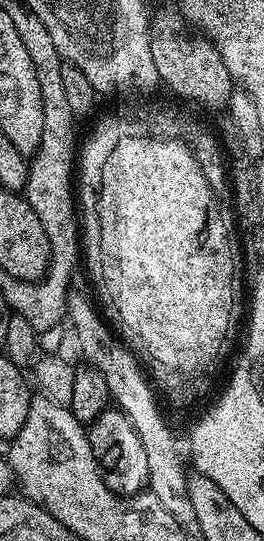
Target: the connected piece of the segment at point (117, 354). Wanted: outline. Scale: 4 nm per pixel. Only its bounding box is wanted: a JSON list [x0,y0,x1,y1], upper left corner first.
[68,296,195,525]

